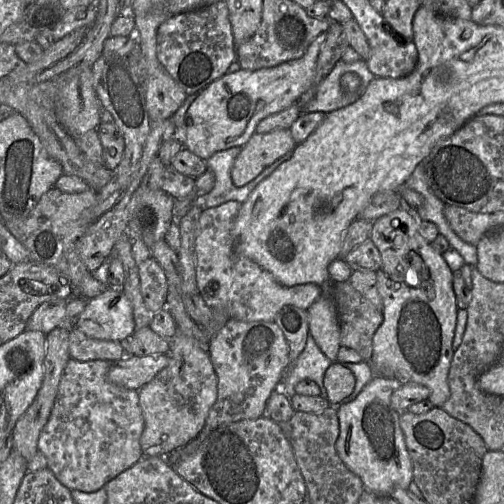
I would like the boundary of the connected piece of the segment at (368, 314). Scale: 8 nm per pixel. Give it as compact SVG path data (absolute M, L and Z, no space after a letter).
M349 281L331 283L327 293L336 306L341 346L356 350L370 362L373 336L383 322L382 307L362 296Z

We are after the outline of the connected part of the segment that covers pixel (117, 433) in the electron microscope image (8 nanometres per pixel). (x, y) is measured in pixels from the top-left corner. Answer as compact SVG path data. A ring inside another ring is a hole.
M69 358L61 375L57 396L51 415L43 427L37 440L37 448L44 454L47 459L47 468L53 472L55 477L69 490L80 490L84 492L94 492L102 488L107 482L115 476L128 469L143 457L140 445L140 439L144 429L144 418L139 404L138 391L128 389L116 385L109 381L108 371L112 363L107 360L89 360L79 361L74 358Z

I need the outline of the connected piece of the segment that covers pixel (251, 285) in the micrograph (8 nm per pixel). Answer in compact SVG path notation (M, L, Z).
M229 201L202 211L195 239L197 292L212 312L223 311L229 319L245 322L275 322L277 313L288 305L308 309L324 294L320 286L306 283L285 287L270 272L236 252L233 229L241 205Z

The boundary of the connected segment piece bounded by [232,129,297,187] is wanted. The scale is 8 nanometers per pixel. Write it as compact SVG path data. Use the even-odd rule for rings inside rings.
M289 129L274 130L265 134L254 133L234 162L232 182L236 187L244 186L277 159L293 152L296 146Z

